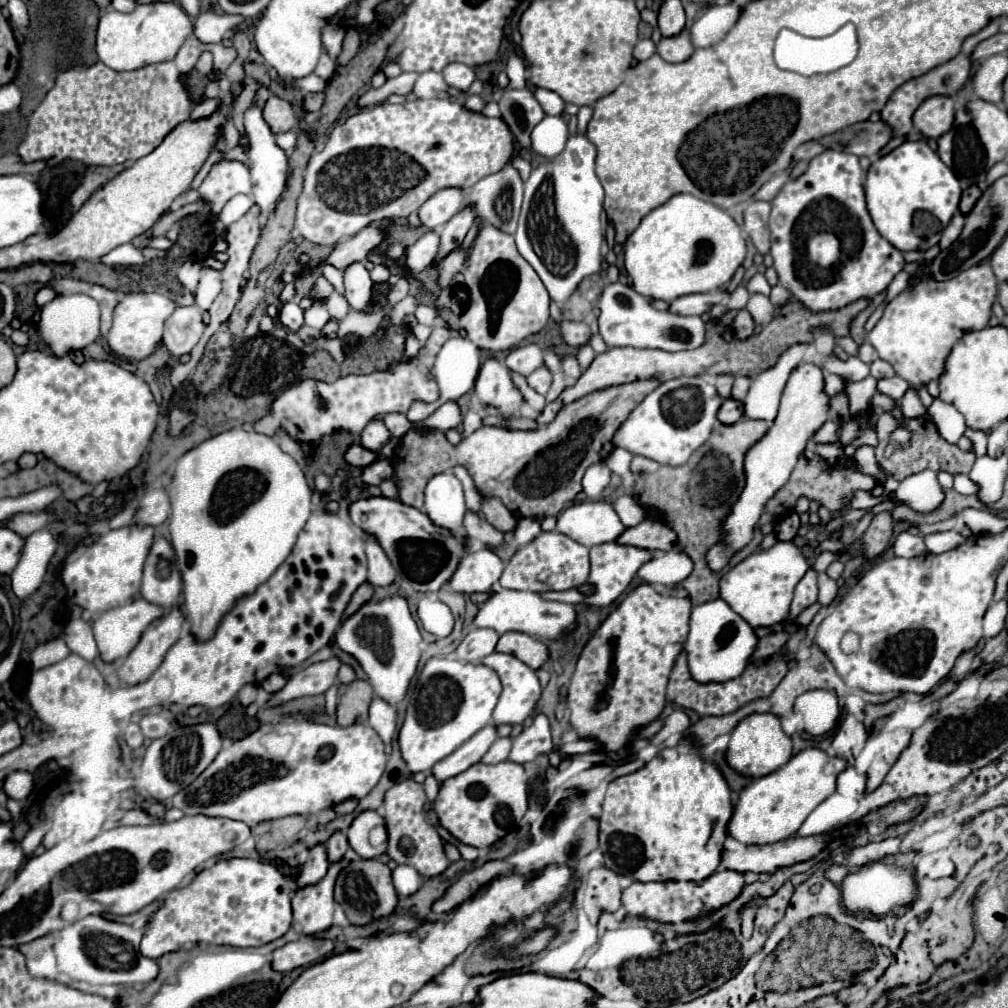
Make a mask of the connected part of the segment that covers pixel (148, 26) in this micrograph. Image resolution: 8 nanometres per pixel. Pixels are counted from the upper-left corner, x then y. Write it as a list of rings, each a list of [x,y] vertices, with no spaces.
[[[178,3],[138,5],[132,13],[106,11],[100,15],[96,31],[98,59],[114,71],[134,71],[152,63],[174,59],[182,43],[192,35],[194,25],[188,13]]]

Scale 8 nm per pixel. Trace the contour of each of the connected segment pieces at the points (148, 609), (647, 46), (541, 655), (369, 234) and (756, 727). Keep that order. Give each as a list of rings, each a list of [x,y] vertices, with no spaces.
[[[138,597],[130,605],[110,609],[94,621],[94,637],[104,661],[126,657],[144,629],[164,615],[164,609]]]
[[[644,39],[644,41],[638,41],[636,47],[634,47],[634,59],[636,61],[644,61],[648,57],[652,57],[656,53],[656,47],[652,43],[652,39]]]
[[[504,633],[496,645],[496,651],[500,653],[510,653],[514,657],[518,657],[520,661],[524,661],[528,667],[532,667],[534,671],[540,669],[548,657],[548,645],[536,637],[530,637],[526,633]]]
[[[368,225],[364,227],[358,235],[350,237],[344,243],[338,243],[334,247],[334,251],[326,257],[326,263],[334,265],[336,269],[344,271],[346,267],[350,267],[356,261],[364,261],[366,255],[382,241],[382,231],[376,225]]]
[[[754,713],[754,715],[742,719],[738,723],[738,727],[732,731],[730,745],[726,751],[728,765],[744,777],[764,777],[772,771],[776,771],[778,767],[782,767],[784,763],[788,763],[790,757],[792,757],[792,741],[782,731],[780,719],[772,713],[764,713],[764,715]]]

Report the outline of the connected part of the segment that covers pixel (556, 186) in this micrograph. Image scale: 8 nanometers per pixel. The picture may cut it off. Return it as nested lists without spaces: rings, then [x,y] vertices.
[[[574,135],[568,139],[564,153],[532,169],[524,183],[524,203],[514,239],[520,255],[538,273],[554,303],[564,303],[584,277],[598,273],[602,267],[600,243],[604,233],[600,215],[604,189],[596,177],[594,161],[596,147],[584,135]]]

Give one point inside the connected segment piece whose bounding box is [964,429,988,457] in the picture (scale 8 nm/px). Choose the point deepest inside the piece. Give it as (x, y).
(978, 438)

